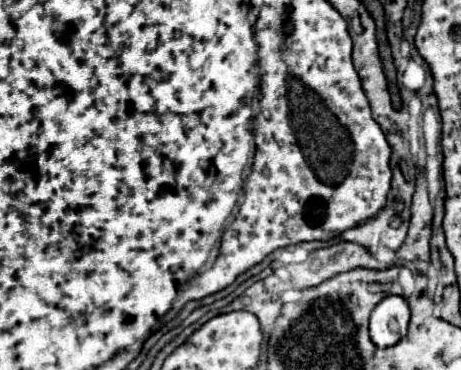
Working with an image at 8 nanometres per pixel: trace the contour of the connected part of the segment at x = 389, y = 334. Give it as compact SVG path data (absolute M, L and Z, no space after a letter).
M401 296L383 298L371 312L369 334L375 346L395 346L405 334L409 324L409 306Z

